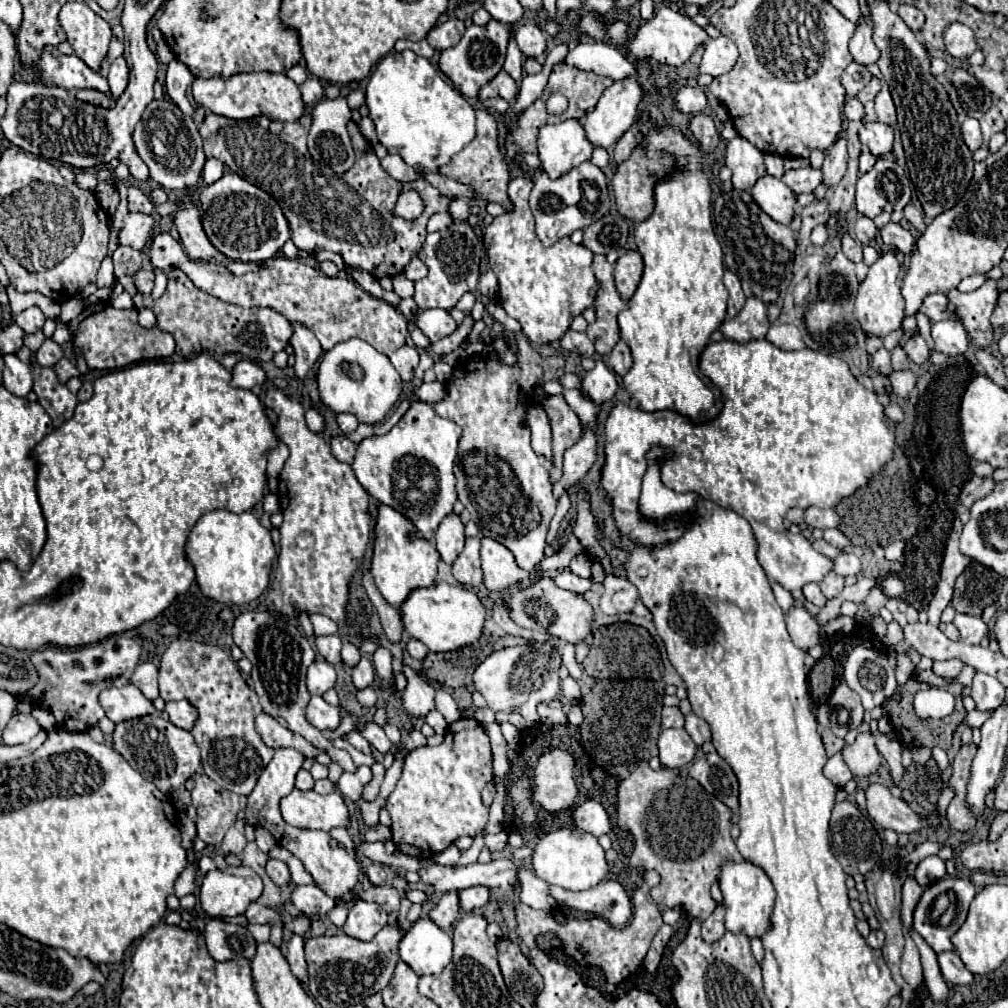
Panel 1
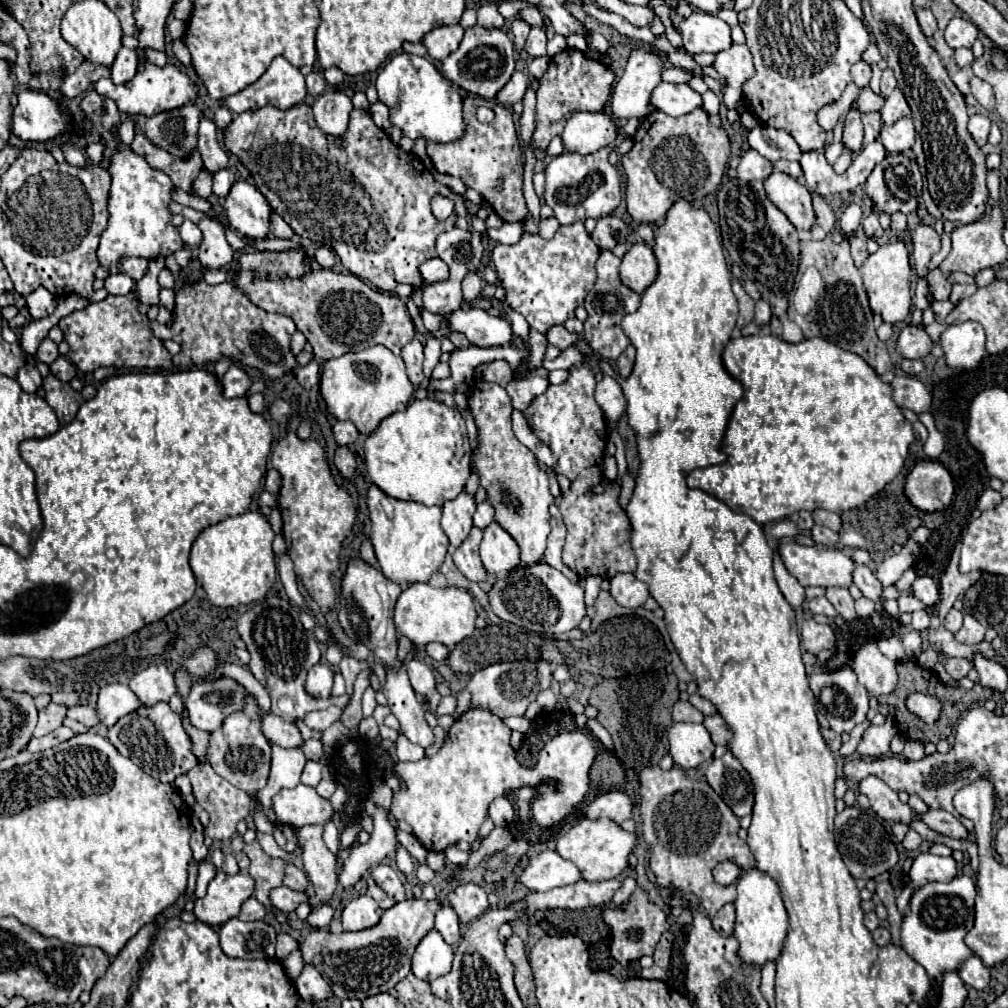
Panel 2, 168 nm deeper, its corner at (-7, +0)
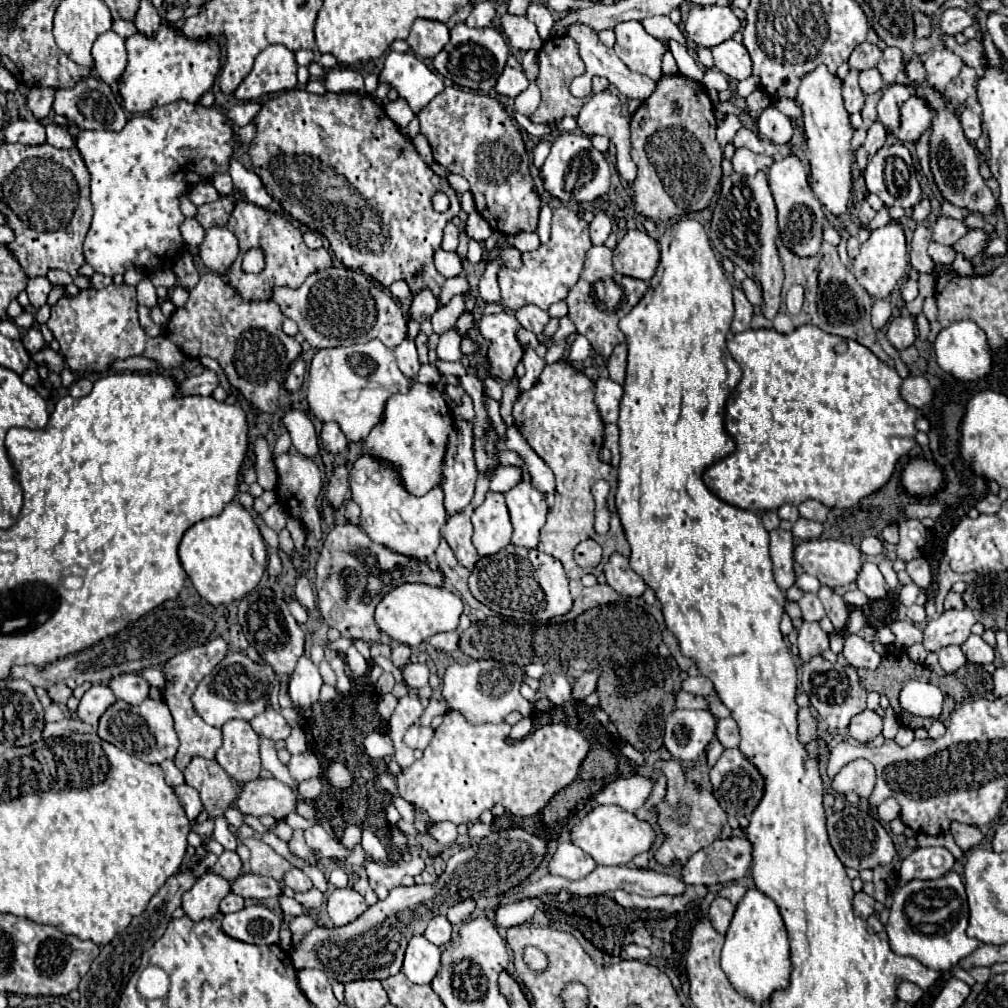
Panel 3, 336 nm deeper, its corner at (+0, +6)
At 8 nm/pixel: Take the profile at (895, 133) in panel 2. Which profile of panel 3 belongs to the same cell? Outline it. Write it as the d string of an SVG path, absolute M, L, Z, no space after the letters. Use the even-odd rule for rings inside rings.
M911 95L901 107L901 127L899 131L895 131L895 137L903 143L917 141L929 129L933 115L937 113L933 111L933 107L929 107L929 103L925 103L925 99Z

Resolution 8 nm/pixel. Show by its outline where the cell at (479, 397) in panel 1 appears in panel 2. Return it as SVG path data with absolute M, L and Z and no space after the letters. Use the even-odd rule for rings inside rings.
M476 381L468 397L470 413L478 427L478 447L474 449L474 469L480 477L480 487L486 489L486 501L494 507L494 521L508 531L520 547L524 565L534 565L546 551L550 533L550 505L554 495L548 489L548 475L542 471L536 455L524 447L512 429L512 399L504 387L490 381Z

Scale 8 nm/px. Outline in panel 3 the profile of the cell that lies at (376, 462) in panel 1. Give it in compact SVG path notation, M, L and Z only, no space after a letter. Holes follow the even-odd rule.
M413 383L409 393L393 395L387 401L385 415L381 423L367 437L365 447L371 455L389 461L399 471L405 489L411 495L425 495L441 479L445 447L451 431L453 431L453 417L435 385Z

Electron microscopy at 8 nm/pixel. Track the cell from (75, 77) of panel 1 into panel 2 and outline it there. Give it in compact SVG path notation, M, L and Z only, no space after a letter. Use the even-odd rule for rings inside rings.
M148 63L142 73L138 73L132 81L124 85L114 85L110 77L102 77L96 85L94 91L110 97L116 101L118 109L128 115L156 115L162 111L170 111L176 107L182 107L186 103L192 103L196 99L196 85L174 65L166 65L164 69L156 67L154 63Z

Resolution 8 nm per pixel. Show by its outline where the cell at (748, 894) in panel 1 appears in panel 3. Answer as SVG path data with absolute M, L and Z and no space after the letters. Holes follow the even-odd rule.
M749 889L735 909L735 917L721 951L721 969L725 971L731 987L739 995L753 999L757 1005L769 1003L777 989L789 987L789 975L793 971L789 937L777 905L757 889Z

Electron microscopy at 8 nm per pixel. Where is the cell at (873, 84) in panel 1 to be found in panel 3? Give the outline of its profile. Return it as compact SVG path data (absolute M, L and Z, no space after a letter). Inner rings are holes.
M887 47L883 51L883 57L881 57L879 65L877 65L877 69L881 71L883 81L887 85L895 83L895 77L897 77L897 73L903 71L903 67L905 67L903 65L903 55L901 55L901 51L897 51L897 47Z

